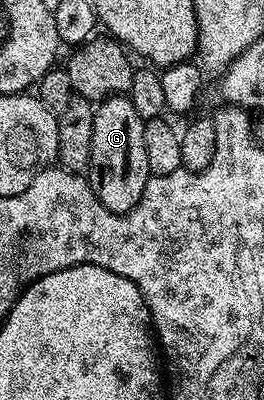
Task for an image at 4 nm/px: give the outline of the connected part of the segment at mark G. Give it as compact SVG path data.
M127 96L105 98L95 107L94 144L90 152L86 177L97 200L111 214L130 212L142 200L150 171L144 143L145 119L134 112L134 104Z

